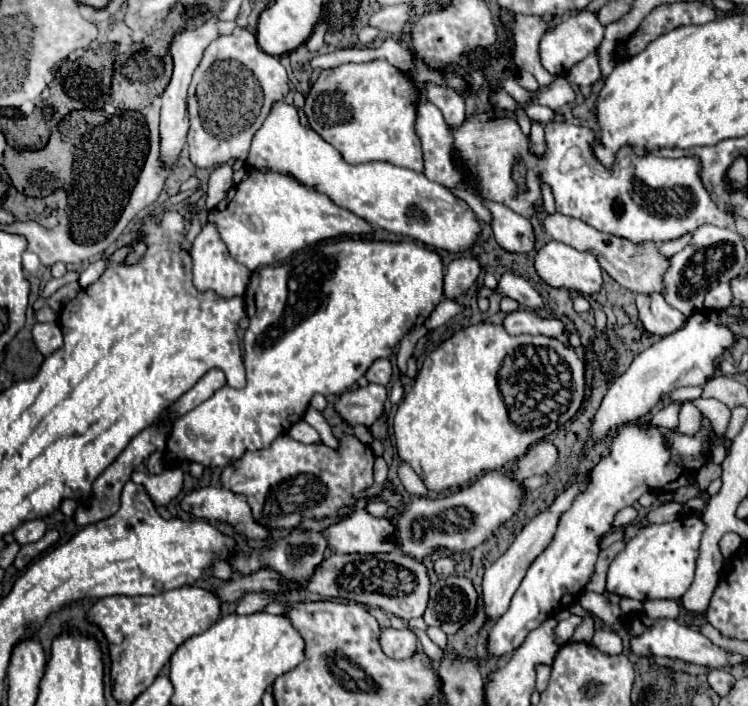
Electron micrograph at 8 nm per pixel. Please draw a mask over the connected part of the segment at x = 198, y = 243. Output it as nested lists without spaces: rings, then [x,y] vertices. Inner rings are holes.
[[[213,222],[203,224],[199,236],[193,242],[191,248],[191,258],[193,258],[193,284],[203,292],[203,290],[215,290],[219,296],[239,296],[245,292],[249,280],[251,280],[251,270],[247,270],[243,264],[231,258],[227,252],[225,242],[221,240],[217,228]]]

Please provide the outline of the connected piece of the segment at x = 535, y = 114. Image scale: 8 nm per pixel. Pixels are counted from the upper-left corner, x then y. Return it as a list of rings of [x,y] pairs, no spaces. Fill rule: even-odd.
[[[535,104],[535,106],[531,106],[531,108],[525,108],[525,112],[529,114],[531,120],[543,122],[543,124],[551,122],[551,120],[557,116],[555,110],[551,110],[551,108],[547,108],[547,106],[539,106],[539,104]]]

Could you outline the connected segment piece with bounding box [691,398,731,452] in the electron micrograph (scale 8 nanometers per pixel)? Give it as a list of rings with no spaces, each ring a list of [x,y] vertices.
[[[695,398],[695,400],[691,400],[691,402],[693,402],[697,408],[709,408],[709,418],[713,420],[715,434],[717,434],[719,440],[723,440],[725,450],[729,452],[729,448],[731,448],[731,440],[725,438],[725,432],[727,432],[727,426],[729,426],[731,410],[729,410],[723,402],[715,400],[715,398]]]

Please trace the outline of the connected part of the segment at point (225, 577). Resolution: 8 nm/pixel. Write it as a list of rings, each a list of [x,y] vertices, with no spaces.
[[[221,560],[213,564],[211,572],[213,572],[213,576],[221,578],[223,582],[229,582],[229,580],[231,580],[231,576],[233,576],[233,570],[231,570],[231,566],[229,566],[227,562],[221,562]]]

